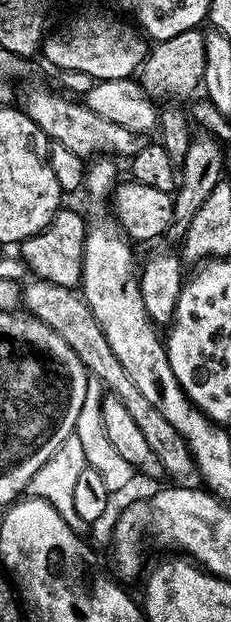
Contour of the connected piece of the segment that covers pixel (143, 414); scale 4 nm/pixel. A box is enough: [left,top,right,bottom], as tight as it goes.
[21,278,199,487]

